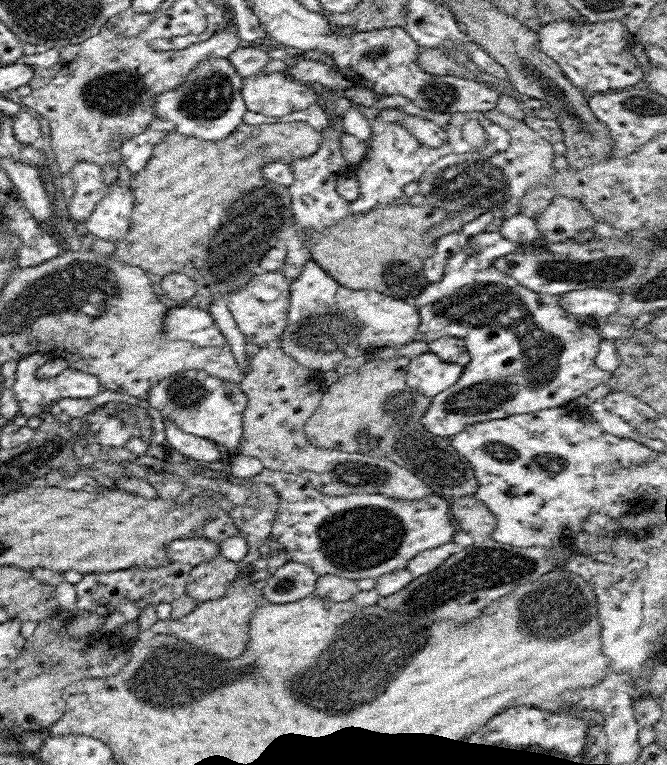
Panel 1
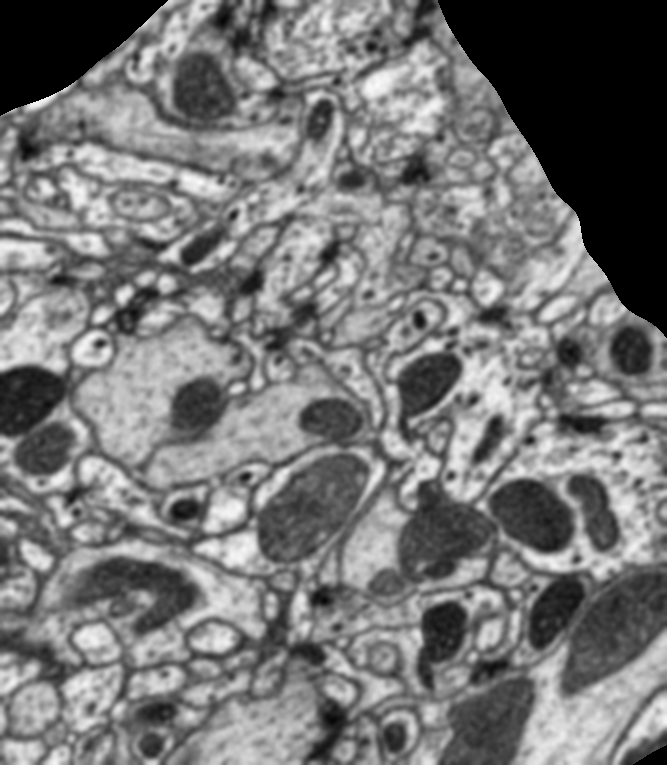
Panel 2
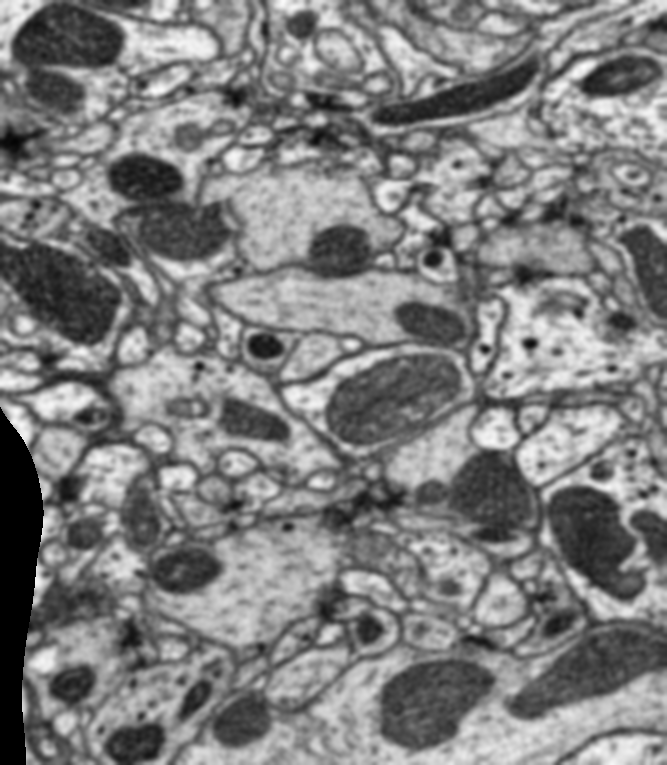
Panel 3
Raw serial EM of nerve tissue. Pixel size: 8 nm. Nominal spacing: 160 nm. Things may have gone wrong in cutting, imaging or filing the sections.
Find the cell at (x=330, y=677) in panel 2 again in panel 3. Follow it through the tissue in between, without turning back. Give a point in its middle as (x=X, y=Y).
(x=374, y=586)

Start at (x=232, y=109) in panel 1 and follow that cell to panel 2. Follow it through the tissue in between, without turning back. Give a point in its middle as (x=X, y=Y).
(x=92, y=351)

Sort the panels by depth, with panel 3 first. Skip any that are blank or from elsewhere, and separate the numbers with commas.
3, 2, 1

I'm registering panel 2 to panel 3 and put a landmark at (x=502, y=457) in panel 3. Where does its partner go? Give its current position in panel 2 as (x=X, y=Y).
(x=434, y=485)

